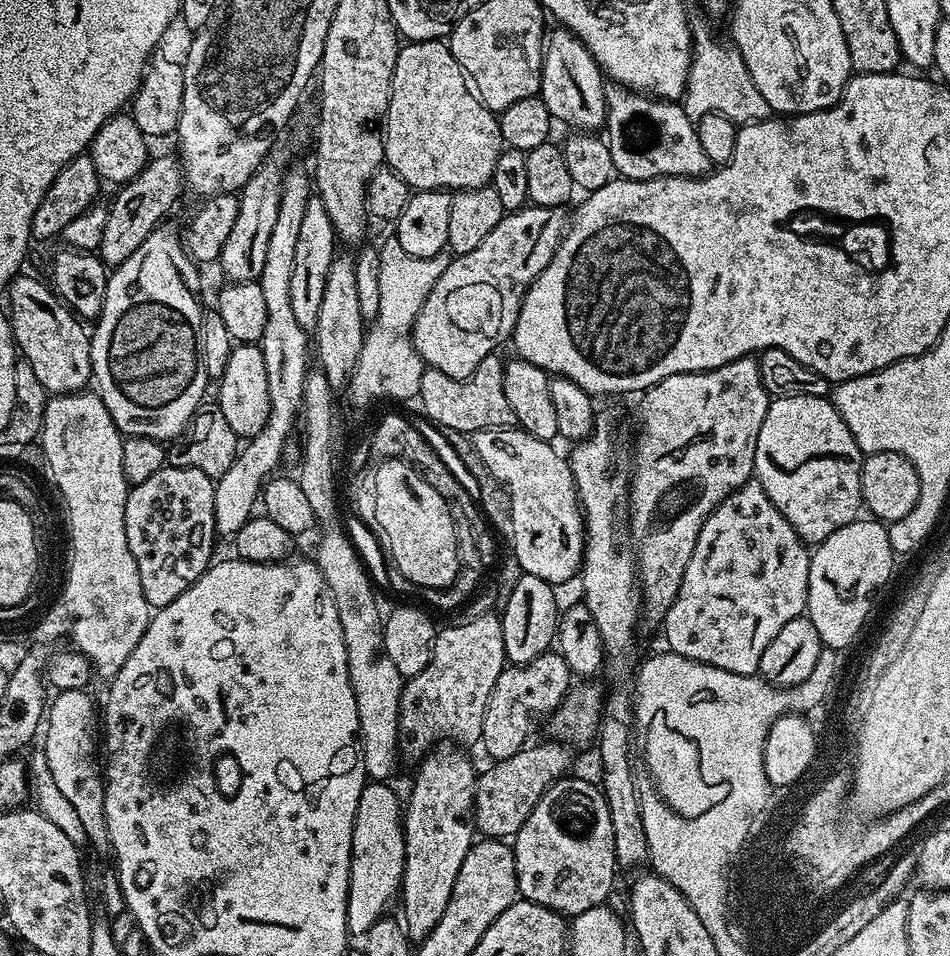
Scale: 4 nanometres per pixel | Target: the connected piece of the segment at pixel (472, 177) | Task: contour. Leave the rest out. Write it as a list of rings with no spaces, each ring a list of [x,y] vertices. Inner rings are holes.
[[[443,39],[413,40],[401,47],[382,135],[387,167],[393,168],[412,190],[485,187],[502,150],[497,113],[491,112],[470,87]]]

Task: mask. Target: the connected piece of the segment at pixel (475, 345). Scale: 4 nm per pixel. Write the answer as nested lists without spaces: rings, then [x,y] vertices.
[[[525,206],[517,212],[509,212],[486,234],[486,238],[470,254],[449,259],[446,270],[436,279],[426,302],[418,310],[418,318],[412,327],[412,345],[427,367],[442,370],[455,380],[464,380],[482,362],[482,358],[497,351],[500,339],[511,337],[518,310],[526,290],[546,270],[554,250],[560,245],[566,227],[564,208],[538,208]]]

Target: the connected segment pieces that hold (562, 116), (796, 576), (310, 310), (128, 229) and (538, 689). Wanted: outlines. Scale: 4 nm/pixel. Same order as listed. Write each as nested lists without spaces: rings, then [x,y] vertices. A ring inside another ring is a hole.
[[[563,26],[549,31],[544,46],[542,78],[538,95],[546,102],[553,121],[569,124],[572,130],[600,130],[605,127],[606,77],[590,50],[572,32]],[[600,128],[600,129],[596,129]]]
[[[754,478],[749,480],[747,484],[743,484],[736,492],[730,493],[713,510],[710,518],[706,518],[706,522],[698,534],[698,542],[694,546],[694,554],[690,554],[690,562],[686,562],[686,574],[682,574],[682,586],[678,586],[678,594],[662,621],[664,640],[668,643],[665,644],[667,651],[682,654],[694,662],[702,662],[710,666],[718,666],[722,670],[730,670],[734,674],[742,674],[743,676],[757,675],[760,671],[762,653],[766,651],[766,646],[770,646],[770,641],[778,635],[778,630],[782,630],[782,626],[786,626],[786,622],[805,615],[808,606],[809,559],[809,549],[804,541],[800,539],[800,535],[794,530],[794,526],[790,526],[790,522],[786,522],[786,518],[782,518],[782,514],[774,506],[774,502],[770,502],[770,498],[766,498],[766,490],[762,490],[760,483]]]
[[[319,198],[308,201],[302,227],[298,233],[298,246],[294,250],[294,274],[290,274],[290,310],[298,318],[298,326],[315,329],[318,310],[322,307],[322,290],[326,290],[326,274],[330,274],[330,262],[338,255],[336,231]]]
[[[153,155],[133,180],[119,185],[117,192],[120,193],[113,198],[112,204],[107,205],[106,230],[102,230],[102,242],[98,249],[101,260],[108,266],[126,262],[126,258],[130,258],[130,254],[134,254],[163,221],[160,219],[175,206],[183,184],[184,170],[175,155]]]
[[[549,650],[538,658],[525,664],[513,664],[505,667],[502,674],[498,674],[498,682],[494,682],[494,690],[490,690],[490,702],[486,702],[486,714],[482,718],[482,734],[480,740],[486,751],[492,755],[493,761],[505,760],[518,754],[520,748],[529,743],[532,731],[536,728],[536,720],[543,721],[564,700],[569,688],[574,683],[570,666],[566,666],[566,658],[560,656],[559,651]]]

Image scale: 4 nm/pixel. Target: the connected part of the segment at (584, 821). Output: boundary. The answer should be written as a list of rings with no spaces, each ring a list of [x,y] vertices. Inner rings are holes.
[[[575,774],[556,780],[538,798],[538,806],[530,810],[530,818],[514,837],[516,853],[516,886],[525,900],[546,906],[571,918],[605,903],[612,892],[618,865],[614,854],[614,826],[610,823],[610,806],[603,791],[595,783],[579,780]]]

